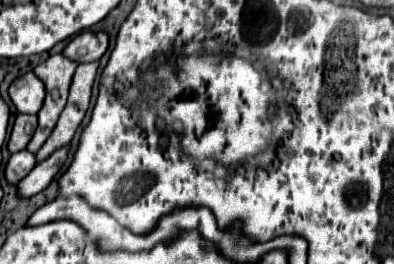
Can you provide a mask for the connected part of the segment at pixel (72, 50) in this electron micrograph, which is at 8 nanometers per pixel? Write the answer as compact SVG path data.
M82 31L66 45L64 55L76 63L98 61L108 49L110 37L106 31Z

